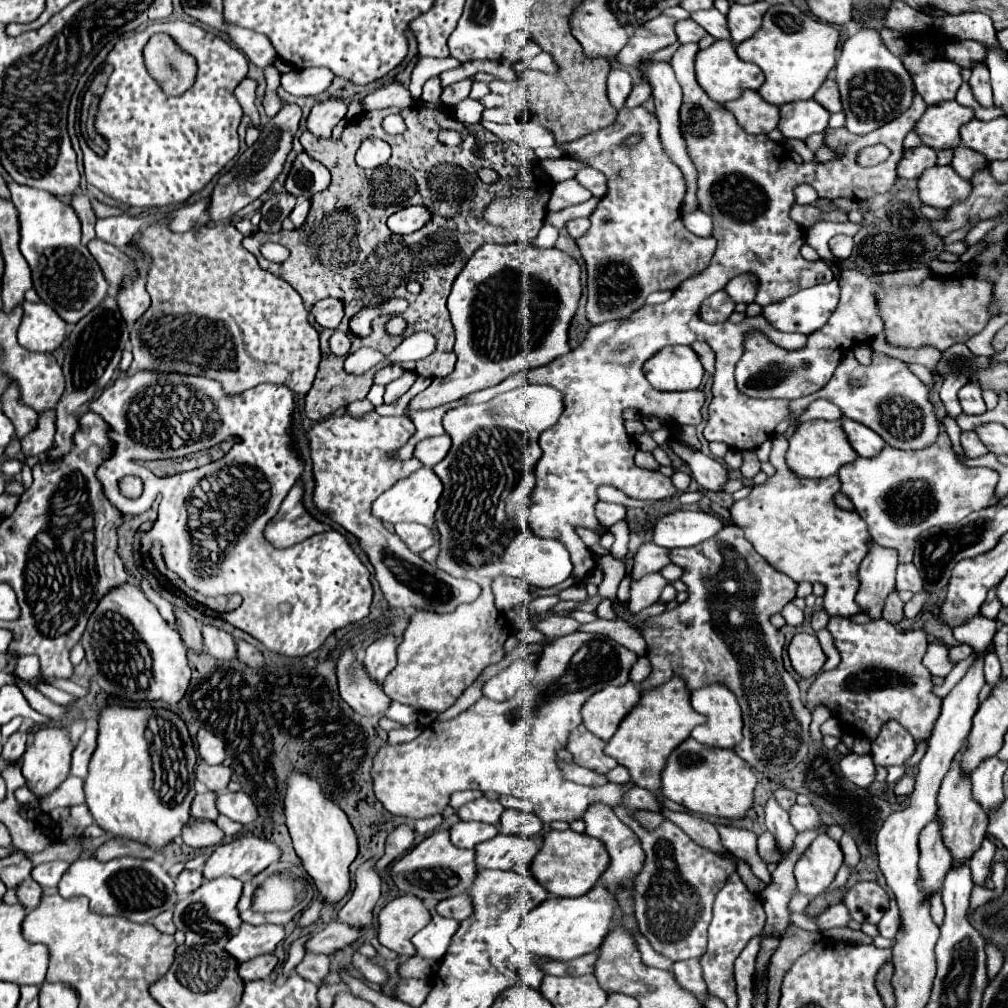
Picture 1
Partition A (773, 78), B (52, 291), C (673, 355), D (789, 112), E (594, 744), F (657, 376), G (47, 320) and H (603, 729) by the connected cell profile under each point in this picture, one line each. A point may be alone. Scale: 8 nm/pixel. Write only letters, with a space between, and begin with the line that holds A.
A
B
C F
D
E
G
H

